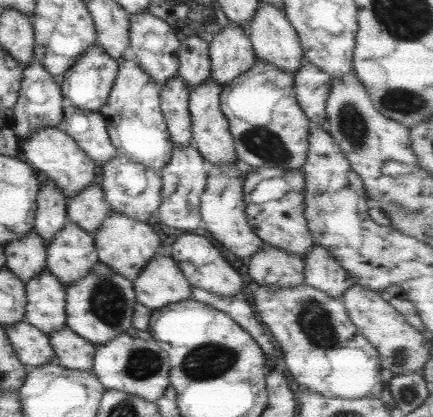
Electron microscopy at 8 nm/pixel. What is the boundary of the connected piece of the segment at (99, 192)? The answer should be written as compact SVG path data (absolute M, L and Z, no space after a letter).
M94 182L67 199L67 206L68 220L91 235L107 220L112 210L105 200L103 189Z

